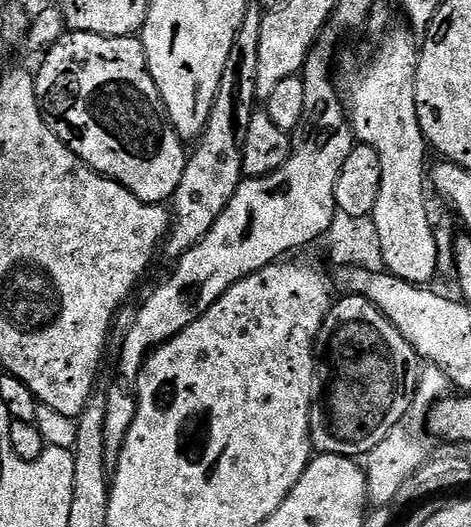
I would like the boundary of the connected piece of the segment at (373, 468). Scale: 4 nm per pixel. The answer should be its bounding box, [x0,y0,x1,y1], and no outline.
[363,365,450,508]

